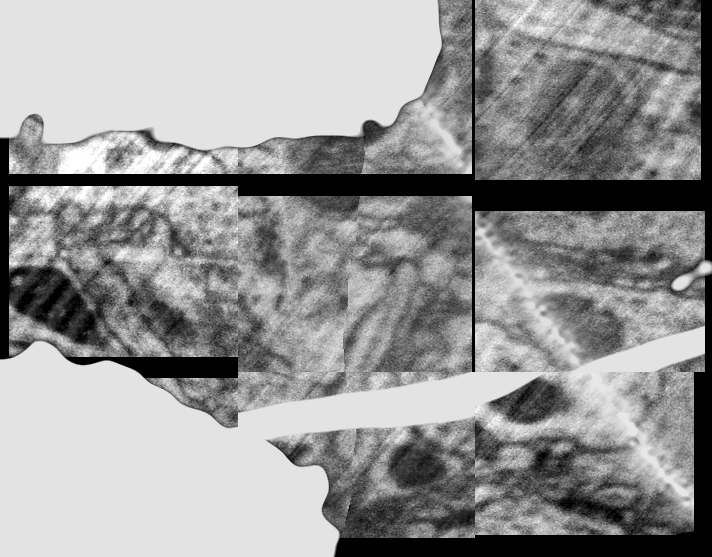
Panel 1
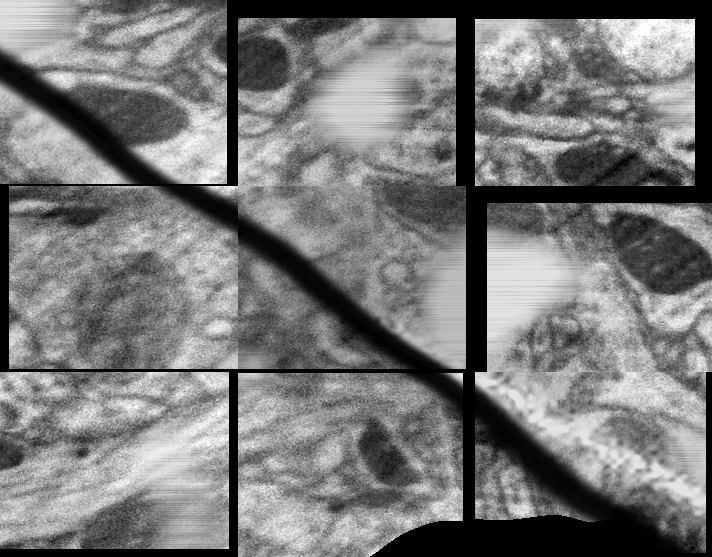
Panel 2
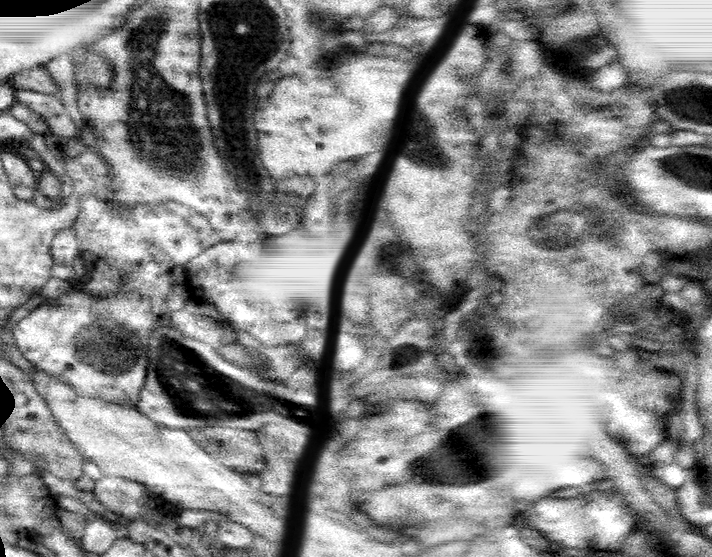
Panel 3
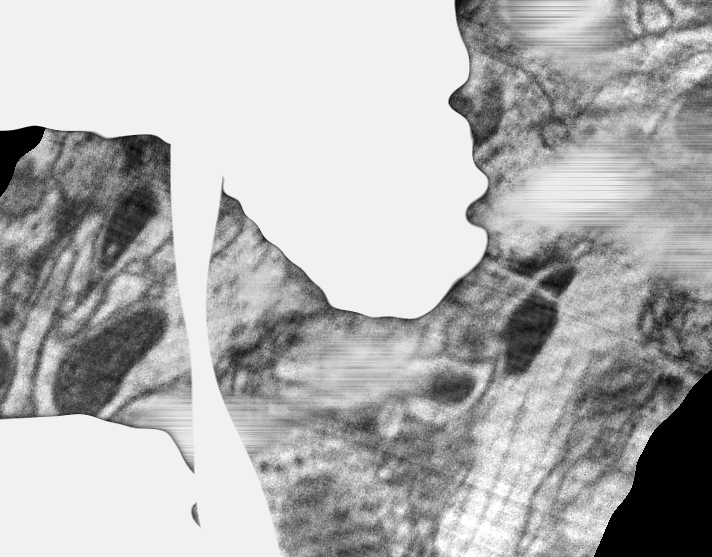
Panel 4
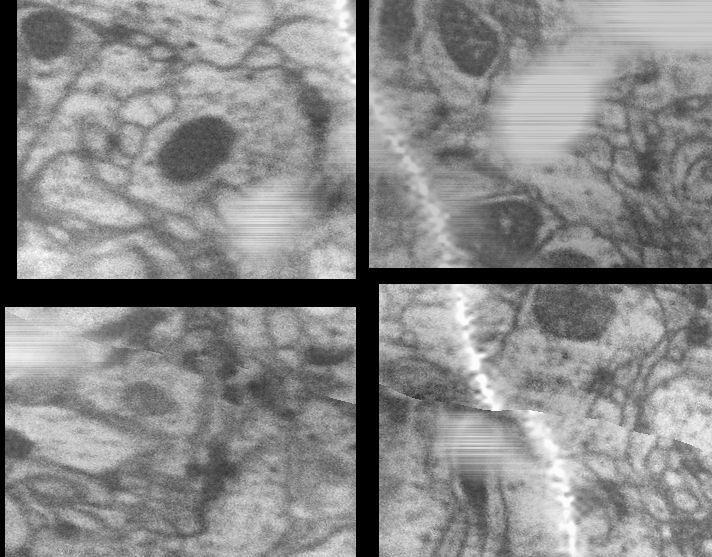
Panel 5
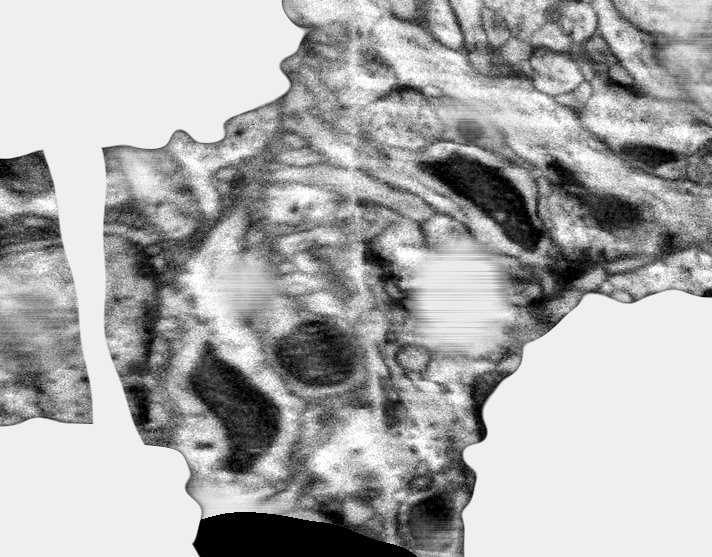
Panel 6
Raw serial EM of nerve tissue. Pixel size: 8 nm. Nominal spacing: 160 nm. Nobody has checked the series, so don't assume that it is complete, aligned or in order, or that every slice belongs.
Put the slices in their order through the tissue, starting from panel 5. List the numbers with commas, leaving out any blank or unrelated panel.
5, 3, 6, 1, 2, 4

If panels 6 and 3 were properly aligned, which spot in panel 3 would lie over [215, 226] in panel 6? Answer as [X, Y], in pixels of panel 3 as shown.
[440, 328]

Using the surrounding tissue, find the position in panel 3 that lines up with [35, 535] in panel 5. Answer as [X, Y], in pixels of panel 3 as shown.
[632, 82]

